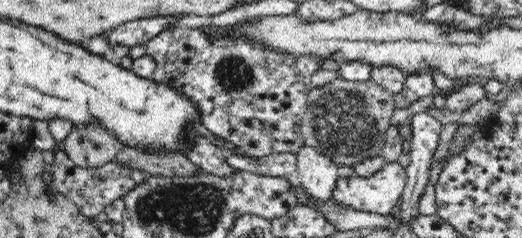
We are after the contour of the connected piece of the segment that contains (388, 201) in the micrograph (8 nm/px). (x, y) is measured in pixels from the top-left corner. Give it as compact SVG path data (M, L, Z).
M387 163L379 172L373 173L368 177L357 175L348 178L337 179L336 185L332 190L332 198L340 205L353 207L355 210L367 211L382 215L391 214L393 206L402 196L406 185L406 168L399 163Z

